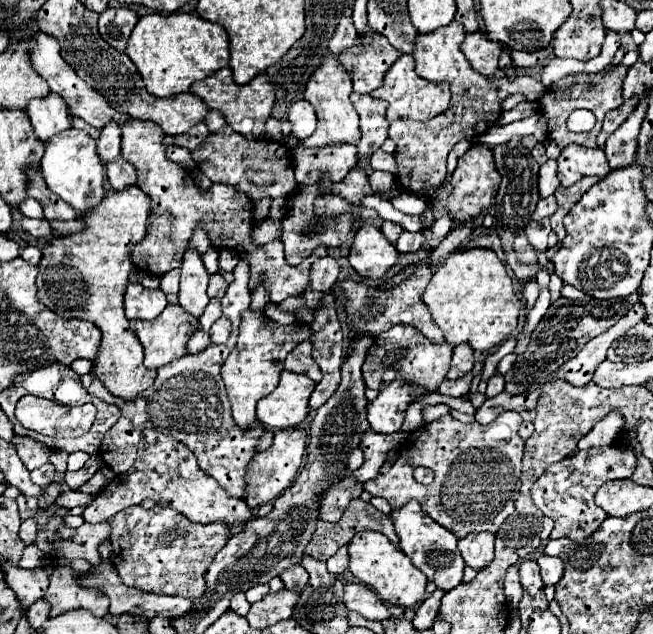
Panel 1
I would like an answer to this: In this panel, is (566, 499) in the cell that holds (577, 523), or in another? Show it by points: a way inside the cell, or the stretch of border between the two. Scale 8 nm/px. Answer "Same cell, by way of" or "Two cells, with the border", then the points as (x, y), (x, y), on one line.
Same cell, by way of (571, 511)

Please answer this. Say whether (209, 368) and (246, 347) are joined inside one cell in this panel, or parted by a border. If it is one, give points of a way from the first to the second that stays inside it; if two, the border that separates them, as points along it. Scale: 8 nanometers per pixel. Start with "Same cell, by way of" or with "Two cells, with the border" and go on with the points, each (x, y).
Two cells, with the border (250, 308), (245, 309), (241, 313), (237, 342), (235, 348), (221, 367), (221, 377), (226, 387), (235, 423), (240, 428), (252, 428), (258, 422)

